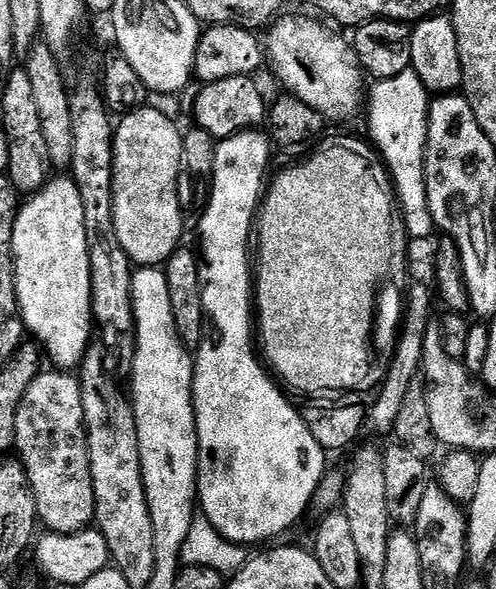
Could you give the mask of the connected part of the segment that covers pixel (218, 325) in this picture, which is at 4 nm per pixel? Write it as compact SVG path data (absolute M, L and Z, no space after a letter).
M261 130L239 132L236 136L229 137L228 140L220 141L217 145L215 166L211 177L213 193L210 194L209 205L206 206L205 213L201 216L201 248L199 247L199 256L203 261L200 265L201 304L205 307L206 313L213 314L213 312L217 312L217 317L213 320L213 332L217 337L214 340L209 340L209 338L202 339L196 349L195 363L193 365L193 409L197 415L197 498L199 508L211 522L211 526L215 526L215 530L219 530L219 534L223 534L223 538L246 546L261 544L264 540L273 540L276 536L283 535L308 510L309 504L311 508L317 494L317 488L321 485L321 477L326 475L327 472L327 467L325 468L327 454L319 446L319 442L315 442L315 438L311 438L311 430L305 424L304 415L300 411L296 412L289 405L288 398L265 377L266 369L263 367L262 361L260 359L257 361L253 357L253 344L255 348L255 312L251 307L251 297L255 292L255 280L251 275L251 233L255 228L255 217L258 215L259 205L263 200L263 189L267 184L265 171L269 168L269 148L271 149L270 137L264 131L262 132Z

